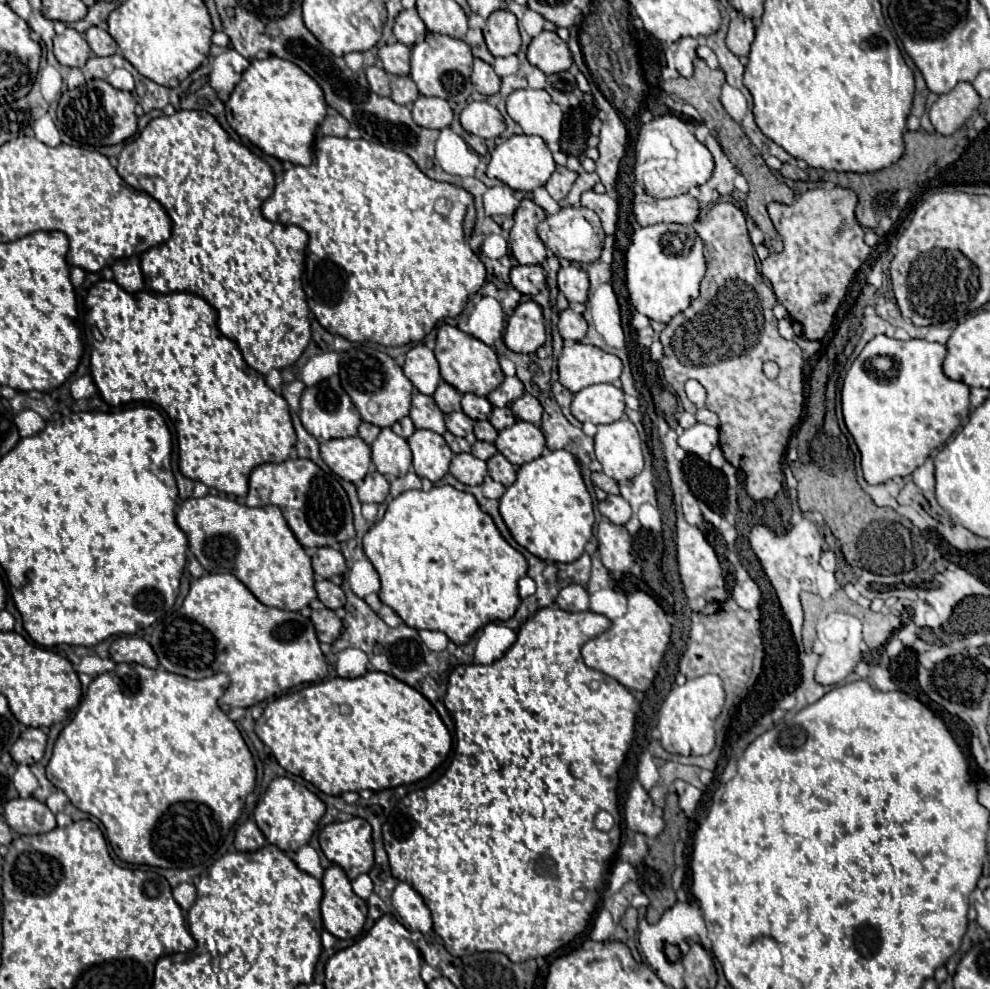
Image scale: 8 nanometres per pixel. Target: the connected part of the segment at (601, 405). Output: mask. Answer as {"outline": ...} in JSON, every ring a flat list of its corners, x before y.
{"outline":[[594,384,574,394,572,414,580,422,612,424,624,414,624,392,612,384]]}

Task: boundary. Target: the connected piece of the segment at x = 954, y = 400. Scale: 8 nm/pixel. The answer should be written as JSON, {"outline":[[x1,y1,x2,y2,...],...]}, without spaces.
{"outline":[[888,336,872,338,860,356,852,362,842,384,842,412,848,432,852,434,860,454,862,472,868,484,884,484,896,476,910,476,932,450,942,446,968,416,970,390,964,382,954,382,944,376,942,360,946,346,926,340,896,340]]}

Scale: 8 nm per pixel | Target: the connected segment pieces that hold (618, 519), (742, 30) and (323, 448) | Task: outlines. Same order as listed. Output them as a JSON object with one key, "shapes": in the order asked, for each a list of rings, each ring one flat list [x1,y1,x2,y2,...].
{"shapes":[[[608,496,606,500,598,502,598,510,602,516,606,516,614,524,626,524,628,518,632,516,630,504,622,496]],[[738,14,730,22,726,46,732,54,736,54,740,58,740,56,748,56,752,42,754,42,754,24,750,18,744,18,742,14]],[[358,436,320,444,320,456,328,468,348,482,360,482,370,468,370,448]]]}

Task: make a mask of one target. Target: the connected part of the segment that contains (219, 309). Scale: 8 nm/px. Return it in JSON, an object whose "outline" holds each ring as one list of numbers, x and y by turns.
{"outline":[[178,110,172,116,160,116,160,118,150,120,150,124,138,136,134,136,130,142,126,142,122,152,120,152,120,156,118,156,116,170,118,170,120,178,126,184,130,184,132,188,136,188,140,192,150,194,152,198,156,198,164,206,164,210,168,212,168,216,172,220,172,236,164,244,164,250,168,250,168,252,152,252,152,250,148,250,148,252,144,252,140,256,140,260,142,260,142,274,146,276,146,288,154,290,154,292,160,292,160,294,184,290,184,292,194,292,194,294,202,296,216,310,220,332,226,338,230,338,232,342,238,344,246,364,250,368,254,368,256,372,266,376,274,368,282,370,282,368,292,366,300,358,300,354,306,350,306,346,310,342,308,302,306,302,306,294,304,294,304,290,300,286,300,276,302,276,302,268,304,268,304,246,308,244,308,234,304,234,304,230,298,228,298,226,284,226,284,224,278,224,278,222,270,222,270,220,266,220,262,216,262,200,266,200,266,196,270,196,274,192,272,168,262,158,252,154,246,146,234,142,226,134,226,130,216,122,216,118,210,116,208,112,206,112,206,116,202,116,196,110]]}

